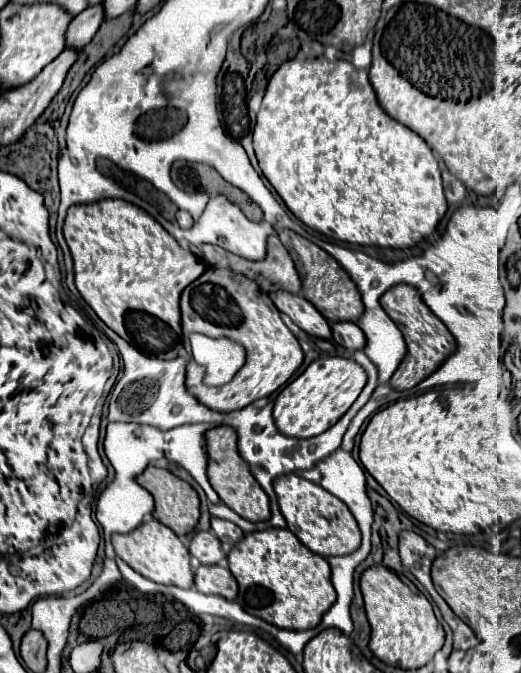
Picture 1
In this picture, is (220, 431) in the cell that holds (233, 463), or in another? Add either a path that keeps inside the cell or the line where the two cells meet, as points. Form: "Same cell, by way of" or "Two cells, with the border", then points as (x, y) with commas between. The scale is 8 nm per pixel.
Same cell, by way of (230, 446)

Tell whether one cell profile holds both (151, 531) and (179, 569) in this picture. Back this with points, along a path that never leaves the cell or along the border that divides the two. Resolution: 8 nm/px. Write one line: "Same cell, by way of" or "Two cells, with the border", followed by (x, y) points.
Same cell, by way of (162, 549)

